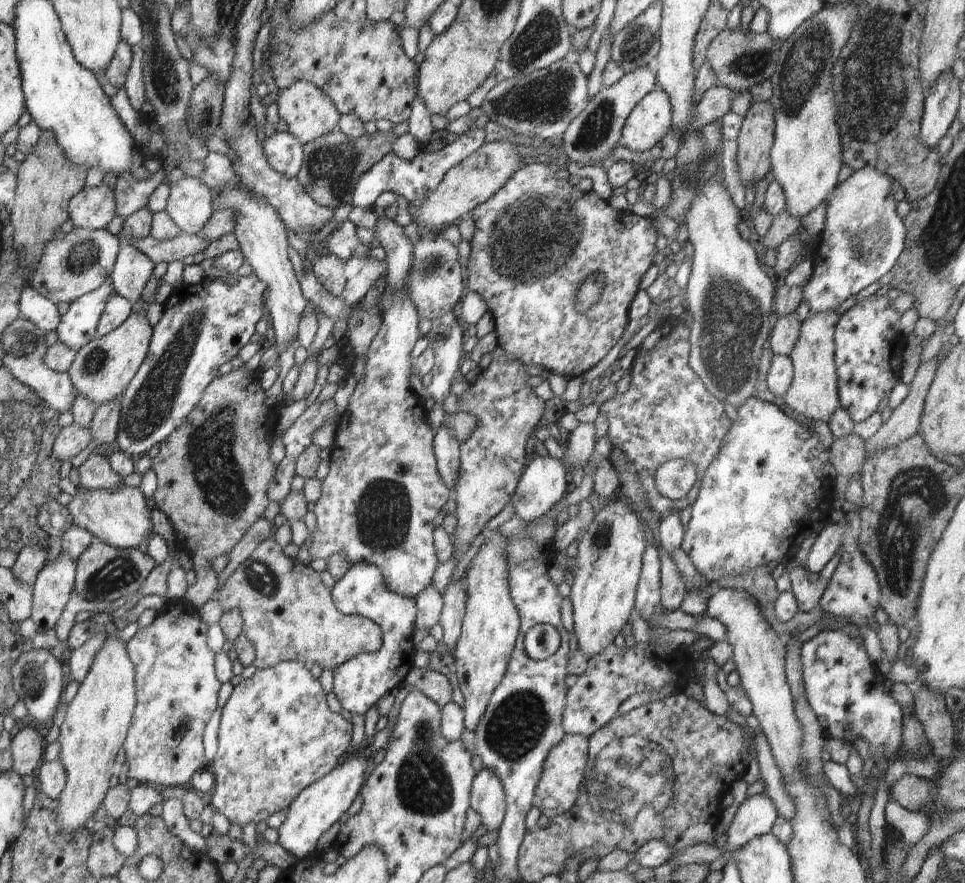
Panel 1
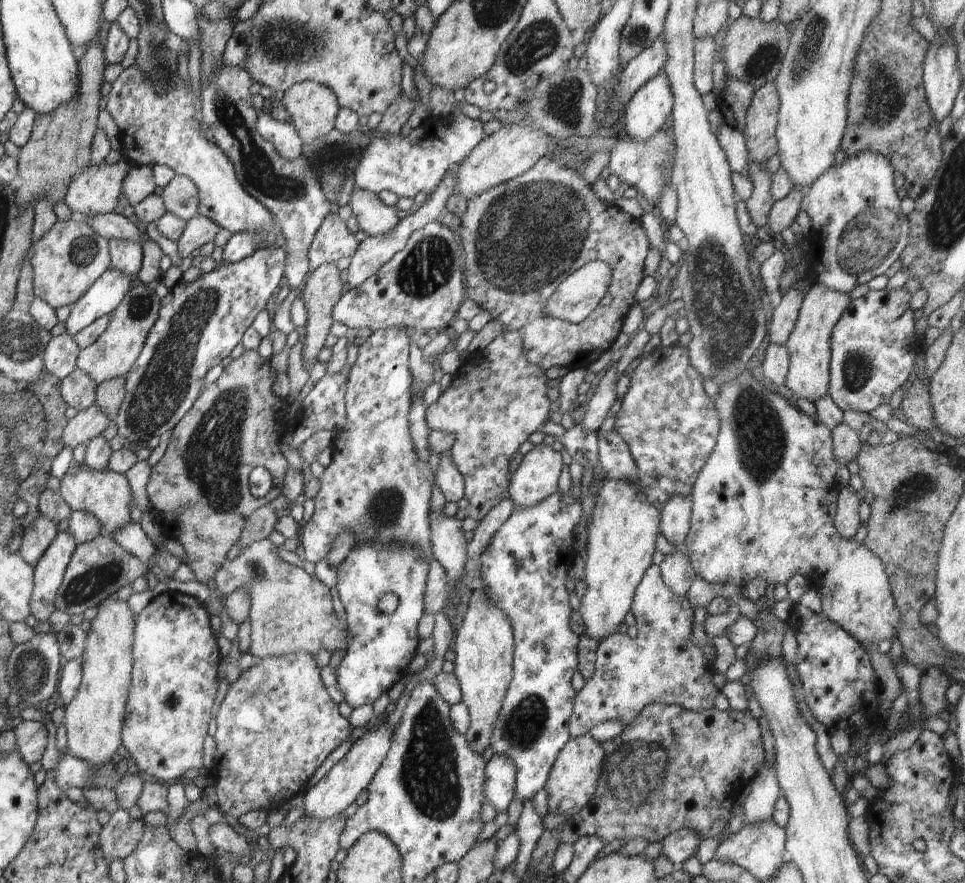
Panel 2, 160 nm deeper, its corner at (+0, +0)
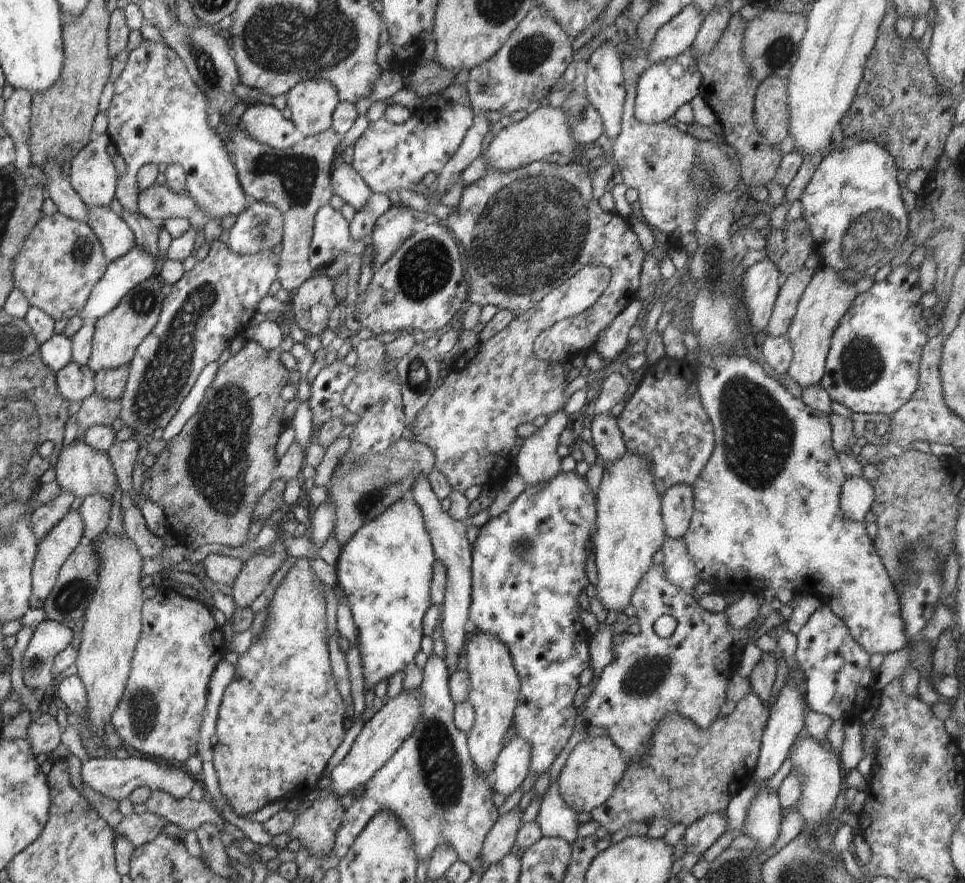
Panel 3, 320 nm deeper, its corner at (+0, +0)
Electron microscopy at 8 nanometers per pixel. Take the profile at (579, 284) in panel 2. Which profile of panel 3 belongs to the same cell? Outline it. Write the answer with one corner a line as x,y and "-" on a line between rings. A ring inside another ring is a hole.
590,264
579,268
564,284
548,292
535,308
526,311
520,318
514,318
509,326
494,334
490,340
477,343
467,352
460,352
442,386
435,390
410,426
414,432
414,441
434,450
435,468
448,478
451,488
465,493
471,486
488,487
492,482
490,470
506,470
513,465
510,452
516,445
518,427
532,423
538,416
550,417
564,410
568,400
564,396
568,372
562,367
563,364
544,362
534,356
536,338
555,323
586,312
601,298
611,278
610,268
603,265

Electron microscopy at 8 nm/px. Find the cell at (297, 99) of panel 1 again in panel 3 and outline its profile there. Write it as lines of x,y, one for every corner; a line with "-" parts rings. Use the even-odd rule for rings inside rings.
306,80
288,92
291,122
302,137
332,128
333,113
340,103
336,88
328,80

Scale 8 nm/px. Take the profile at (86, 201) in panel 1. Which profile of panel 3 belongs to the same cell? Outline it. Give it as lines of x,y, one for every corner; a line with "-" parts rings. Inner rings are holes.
109,134
97,137
74,156
69,175
72,190
87,208
110,207
118,184
116,168
107,152
111,144

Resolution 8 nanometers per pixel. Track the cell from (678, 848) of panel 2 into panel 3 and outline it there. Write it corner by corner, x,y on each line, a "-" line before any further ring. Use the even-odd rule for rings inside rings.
722,812
708,814
700,818
692,825
688,825
682,840
684,840
684,852
703,856
706,850
710,848
722,834
726,833
728,828
728,818

